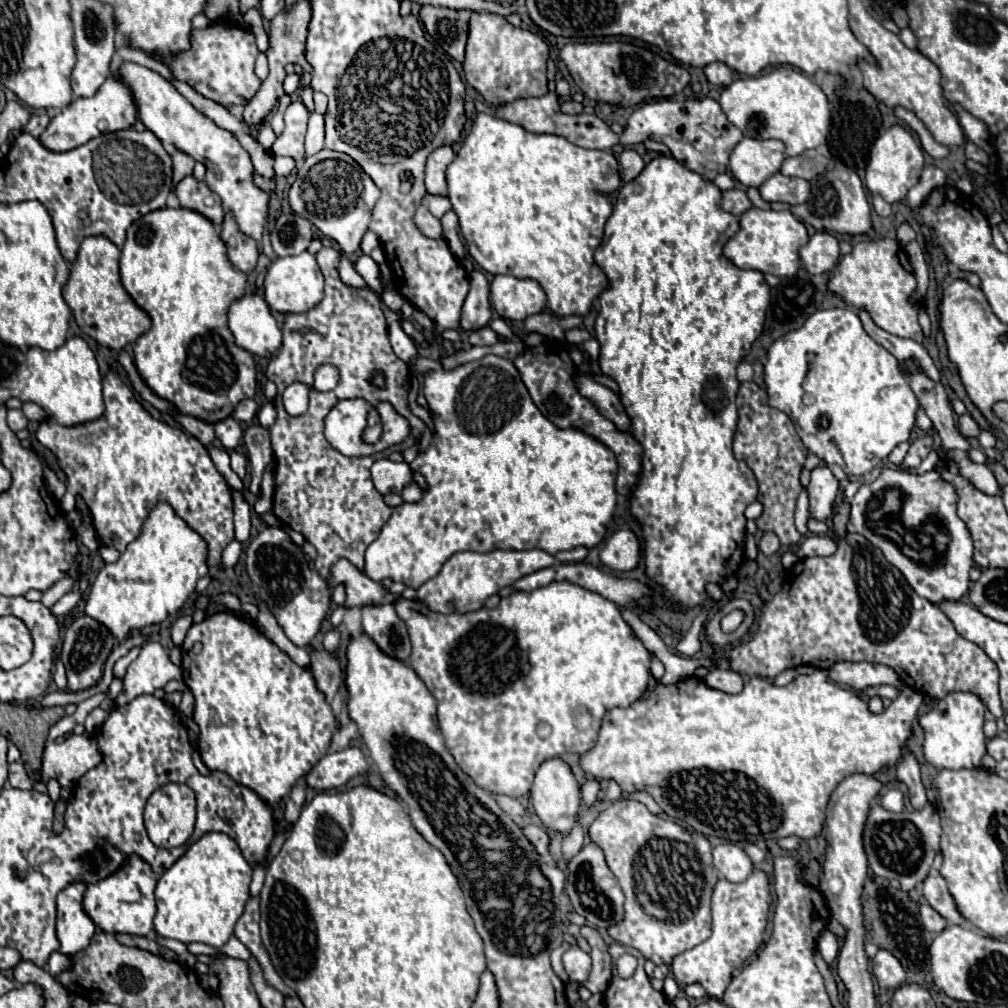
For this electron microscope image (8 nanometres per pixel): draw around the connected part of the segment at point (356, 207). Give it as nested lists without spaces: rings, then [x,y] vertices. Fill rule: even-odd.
[[[321,149],[319,153],[305,157],[297,169],[297,179],[289,189],[291,209],[309,219],[323,235],[333,237],[343,253],[355,253],[359,249],[361,237],[369,227],[371,211],[379,199],[379,189],[371,177],[361,169],[361,165],[347,153]]]

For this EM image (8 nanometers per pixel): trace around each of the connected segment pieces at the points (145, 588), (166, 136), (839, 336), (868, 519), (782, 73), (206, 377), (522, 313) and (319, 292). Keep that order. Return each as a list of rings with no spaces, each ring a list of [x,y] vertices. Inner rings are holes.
[[[163,501],[157,503],[151,509],[149,517],[145,519],[141,535],[133,543],[129,543],[129,547],[121,553],[121,557],[115,563],[107,563],[97,573],[97,579],[91,587],[91,593],[85,605],[85,613],[97,619],[99,623],[103,623],[105,627],[109,627],[117,639],[123,639],[131,629],[141,629],[145,625],[155,625],[155,623],[165,621],[169,615],[175,615],[177,609],[183,607],[187,597],[195,591],[197,581],[209,573],[207,551],[209,549],[207,549],[205,539],[201,539],[201,535],[197,535],[197,531],[193,531],[173,511],[171,505]]]
[[[123,61],[117,67],[115,75],[131,87],[139,109],[139,119],[151,133],[155,133],[161,143],[171,143],[175,149],[187,153],[189,157],[201,161],[207,167],[205,183],[221,197],[223,209],[233,211],[239,229],[245,235],[253,237],[259,243],[261,251],[261,237],[269,217],[269,193],[255,185],[253,163],[249,159],[249,153],[239,145],[237,137],[231,131],[217,127],[209,117],[197,111],[167,79],[163,79],[155,71]]]
[[[823,309],[813,313],[801,329],[783,335],[771,345],[765,363],[769,405],[791,417],[797,435],[811,453],[827,465],[841,465],[847,475],[861,477],[871,473],[881,463],[881,457],[887,457],[899,443],[909,441],[915,427],[919,401],[899,367],[897,359],[865,333],[853,309]]]
[[[881,469],[873,483],[859,487],[851,499],[851,523],[859,535],[863,535],[871,545],[879,547],[887,561],[895,565],[915,593],[933,605],[941,601],[959,601],[969,591],[969,569],[973,565],[973,541],[965,523],[957,517],[957,493],[941,479],[933,469],[925,475],[907,475],[893,469]]]
[[[777,67],[759,77],[743,77],[721,91],[721,107],[727,119],[753,139],[781,139],[789,157],[809,147],[819,147],[829,133],[831,111],[827,95],[805,73],[791,67]]]
[[[163,207],[149,211],[133,221],[127,229],[127,239],[121,251],[121,281],[135,303],[145,309],[153,321],[151,329],[135,343],[135,365],[143,381],[163,399],[177,405],[183,415],[217,423],[229,417],[239,401],[255,395],[255,363],[253,355],[235,345],[233,333],[227,327],[229,305],[245,293],[247,275],[237,271],[229,259],[219,229],[205,215],[189,209]]]
[[[497,275],[491,281],[491,303],[503,319],[523,321],[545,309],[547,297],[535,279]]]
[[[303,251],[297,257],[279,257],[267,269],[265,277],[265,301],[269,303],[271,311],[277,313],[305,313],[313,309],[323,299],[323,275],[315,257],[309,251]]]

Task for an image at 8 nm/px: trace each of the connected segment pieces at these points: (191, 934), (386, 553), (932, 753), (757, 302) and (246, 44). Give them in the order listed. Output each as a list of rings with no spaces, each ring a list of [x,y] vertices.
[[[205,833],[201,839],[197,839],[183,857],[179,857],[157,881],[155,899],[157,899],[157,915],[155,915],[155,931],[163,937],[177,939],[181,943],[207,943],[215,949],[223,947],[227,939],[233,935],[237,919],[243,915],[245,903],[249,899],[249,883],[251,883],[253,867],[245,861],[241,855],[241,849],[237,841],[225,833]]]
[[[485,355],[479,361],[471,361],[467,365],[455,367],[451,371],[445,371],[439,363],[433,365],[433,369],[427,373],[425,377],[425,385],[423,385],[423,395],[429,401],[429,409],[435,413],[435,433],[431,439],[431,445],[425,453],[417,455],[417,459],[411,463],[411,469],[421,473],[427,483],[429,489],[423,491],[423,499],[419,503],[405,503],[395,507],[393,515],[389,517],[389,521],[381,527],[377,539],[367,547],[365,551],[365,569],[363,573],[369,575],[369,579],[381,583],[383,579],[391,579],[391,581],[403,581],[407,587],[421,587],[421,583],[433,579],[441,565],[457,551],[477,551],[477,553],[487,553],[491,549],[529,549],[529,547],[537,547],[543,549],[551,555],[559,553],[559,551],[567,551],[567,549],[575,549],[575,547],[595,547],[603,537],[605,537],[605,527],[613,515],[615,503],[617,503],[617,495],[615,495],[615,473],[617,473],[617,461],[613,451],[609,451],[609,447],[605,447],[601,441],[593,439],[591,435],[579,431],[579,429],[559,429],[557,425],[553,425],[531,401],[527,387],[523,385],[519,371],[515,369],[515,365],[509,359],[497,357],[497,355]]]
[[[951,691],[943,699],[937,701],[933,711],[927,711],[919,717],[921,727],[925,729],[925,757],[937,769],[973,769],[981,765],[981,757],[985,755],[985,735],[983,735],[983,721],[985,721],[985,705],[981,699],[969,691]]]
[[[659,155],[651,159],[643,171],[629,183],[625,183],[617,195],[615,209],[611,217],[605,223],[605,237],[595,251],[597,265],[605,271],[609,279],[609,289],[601,293],[601,311],[595,321],[595,333],[597,341],[601,345],[599,365],[605,375],[617,381],[621,389],[621,401],[625,405],[627,415],[631,417],[631,429],[633,437],[643,445],[643,469],[641,479],[637,483],[637,489],[631,497],[631,513],[637,517],[637,521],[643,525],[643,537],[645,537],[645,567],[647,575],[663,585],[667,589],[667,597],[681,605],[701,605],[705,599],[705,583],[721,583],[725,577],[737,573],[741,561],[743,561],[743,539],[745,539],[745,507],[757,499],[757,481],[753,471],[747,467],[745,461],[735,459],[733,455],[733,435],[737,429],[737,405],[735,395],[739,389],[739,381],[735,377],[735,369],[745,357],[745,353],[751,349],[753,341],[761,335],[763,323],[765,323],[765,311],[769,305],[769,285],[763,279],[761,271],[751,269],[739,269],[733,261],[729,261],[723,255],[723,245],[729,241],[731,235],[739,231],[739,217],[733,213],[727,213],[721,207],[721,195],[723,191],[703,175],[697,175],[695,171],[689,171],[685,163],[675,159],[673,155]]]
[[[211,23],[205,29],[191,31],[189,51],[179,51],[167,57],[155,55],[163,65],[169,67],[171,75],[179,81],[187,81],[203,97],[223,105],[245,105],[261,87],[261,79],[255,75],[255,59],[259,51],[255,45],[255,35],[249,29]]]

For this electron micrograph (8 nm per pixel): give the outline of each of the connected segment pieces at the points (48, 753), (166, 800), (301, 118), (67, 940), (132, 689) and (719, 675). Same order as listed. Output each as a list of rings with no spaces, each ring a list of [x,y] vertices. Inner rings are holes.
[[[69,735],[63,743],[47,741],[43,751],[41,779],[35,783],[39,793],[47,793],[49,779],[57,779],[61,787],[75,785],[85,771],[97,767],[103,755],[97,749],[93,735]]]
[[[168,783],[165,787],[157,789],[145,807],[145,829],[151,837],[151,841],[157,847],[173,849],[183,845],[191,837],[196,821],[196,799],[194,791],[185,784]],[[161,833],[171,837],[161,837]]]
[[[291,101],[285,109],[285,131],[273,143],[273,155],[287,155],[293,159],[305,157],[305,131],[307,131],[307,117],[309,111],[301,101]]]
[[[71,883],[57,895],[57,939],[65,955],[85,949],[97,929],[83,909],[85,887],[85,883]]]
[[[147,641],[139,657],[127,667],[117,705],[125,705],[137,695],[151,695],[171,679],[181,679],[181,669],[171,663],[167,649],[159,641]]]
[[[713,669],[703,677],[707,687],[713,687],[723,693],[741,693],[743,691],[743,677],[731,669]]]

